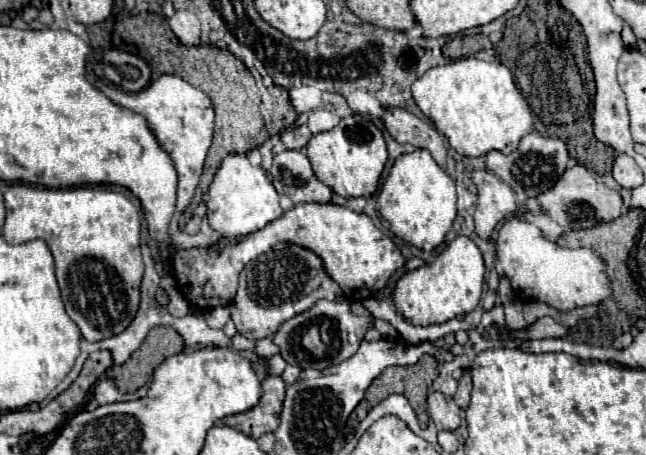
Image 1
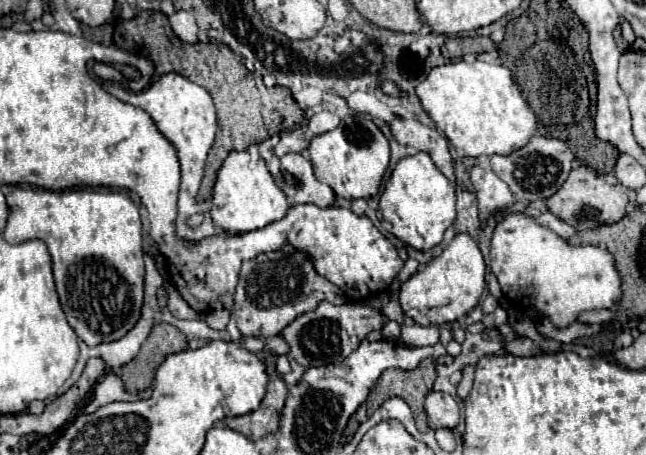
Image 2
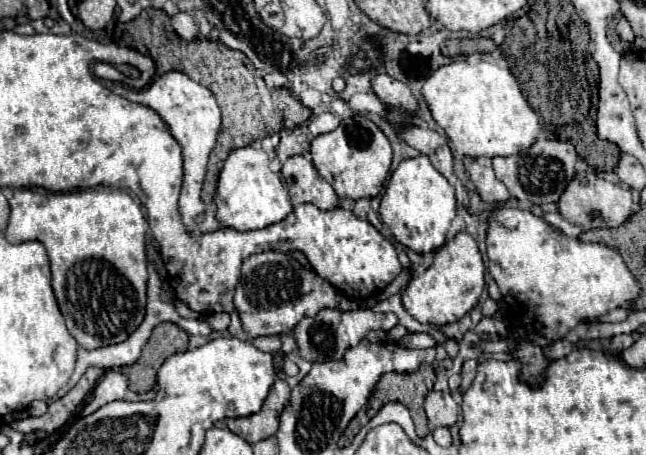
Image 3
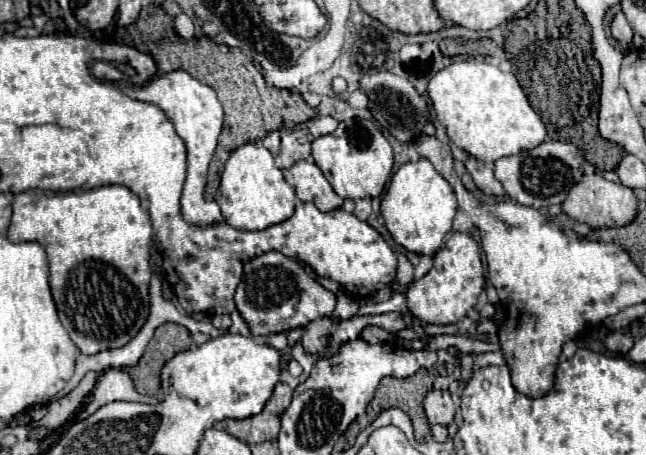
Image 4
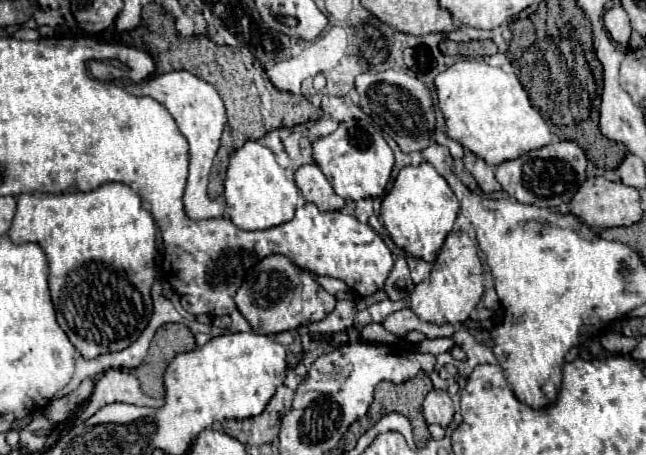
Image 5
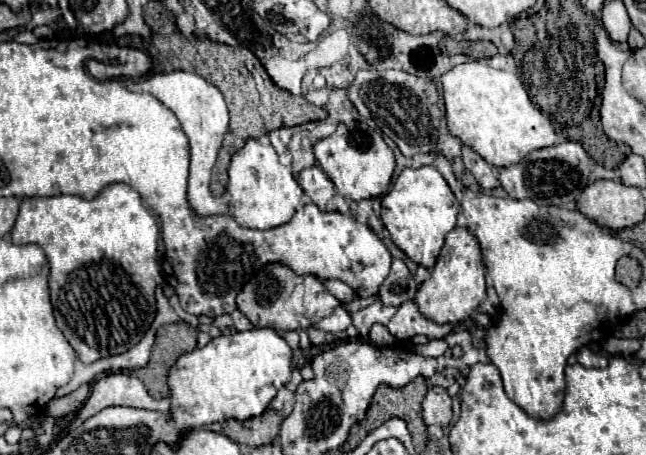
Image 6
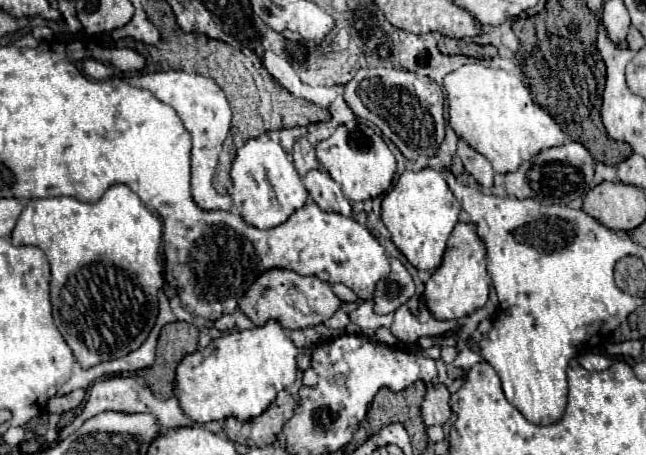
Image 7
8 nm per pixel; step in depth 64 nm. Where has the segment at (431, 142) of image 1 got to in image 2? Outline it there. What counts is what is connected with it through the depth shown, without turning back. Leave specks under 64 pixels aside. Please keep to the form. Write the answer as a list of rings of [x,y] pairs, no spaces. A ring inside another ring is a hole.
[[[396,116],[388,126],[390,126],[390,132],[396,138],[396,142],[408,144],[422,152],[428,152],[430,158],[434,160],[434,164],[438,166],[438,170],[448,180],[454,182],[454,168],[452,168],[452,158],[450,158],[446,136],[442,136],[436,128],[424,126],[420,120],[412,120],[412,118]]]

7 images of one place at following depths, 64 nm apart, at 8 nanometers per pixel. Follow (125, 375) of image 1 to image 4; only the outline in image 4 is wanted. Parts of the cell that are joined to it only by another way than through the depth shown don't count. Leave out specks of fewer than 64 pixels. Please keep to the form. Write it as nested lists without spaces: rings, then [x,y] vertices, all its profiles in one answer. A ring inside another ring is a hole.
[[[162,324],[154,332],[146,354],[138,366],[128,368],[126,372],[134,378],[134,386],[140,394],[156,394],[160,390],[160,370],[162,366],[178,352],[190,348],[190,332],[180,324]]]

